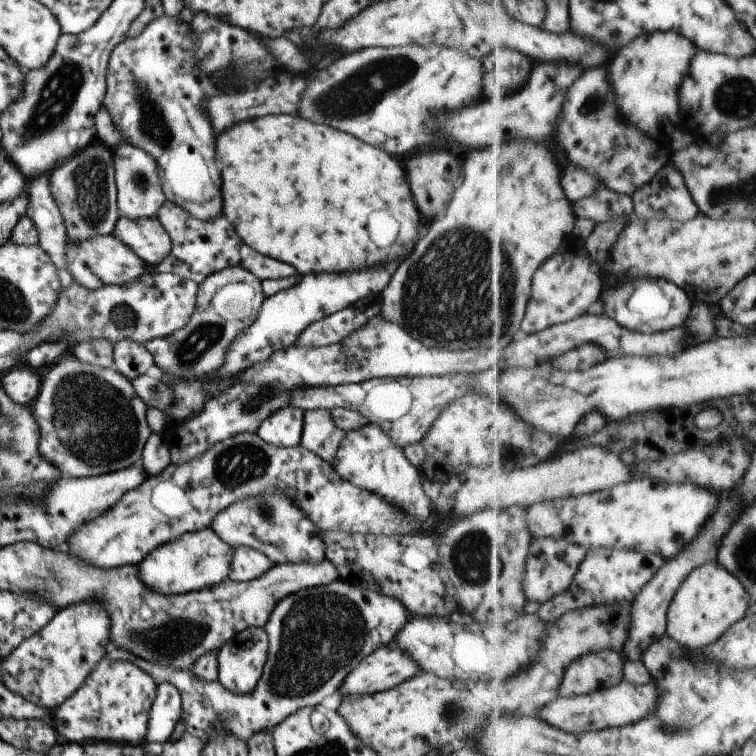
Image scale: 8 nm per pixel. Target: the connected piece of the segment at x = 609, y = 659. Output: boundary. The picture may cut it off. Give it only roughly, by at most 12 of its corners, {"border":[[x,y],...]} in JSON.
{"border":[[586,654],[568,668],[560,696],[610,690],[627,678],[624,656]]}

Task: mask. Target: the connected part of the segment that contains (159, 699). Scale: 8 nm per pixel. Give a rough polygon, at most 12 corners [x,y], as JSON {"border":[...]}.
{"border":[[157,685],[147,743],[165,743],[181,720],[180,691]]}

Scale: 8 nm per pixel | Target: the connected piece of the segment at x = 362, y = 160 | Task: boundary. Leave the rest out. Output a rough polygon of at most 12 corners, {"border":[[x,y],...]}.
{"border":[[292,114],[216,136],[224,214],[301,276],[420,240],[396,157]]}

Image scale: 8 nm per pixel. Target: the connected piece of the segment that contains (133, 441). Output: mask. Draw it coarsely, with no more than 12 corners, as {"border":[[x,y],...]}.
{"border":[[70,356],[29,407],[62,478],[143,468],[148,407]]}

